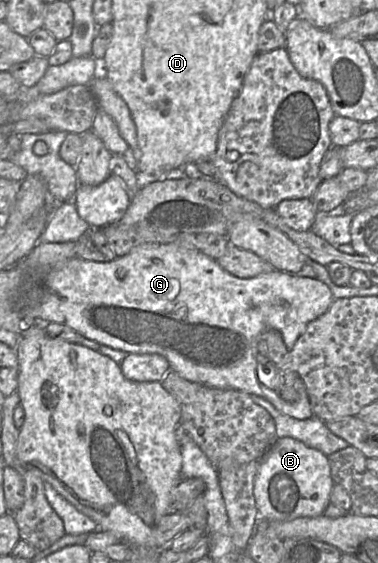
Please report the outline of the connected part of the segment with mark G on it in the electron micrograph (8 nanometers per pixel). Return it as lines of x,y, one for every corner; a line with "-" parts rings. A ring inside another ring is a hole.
175,242
172,243
143,243
134,247
128,254
115,257
115,259
107,262
94,262
83,260
76,256
55,267
53,267
45,276
43,281
43,289
41,293
37,292
34,299
30,301
30,316
35,319
42,319
47,322
62,323
87,339
94,340
100,345
106,345
111,348
134,354
160,354
165,357
170,365
170,370
175,371
184,379
203,384
205,386
221,389
221,390
237,390
256,395
270,402
281,413
299,420
306,420
314,416
311,409
310,400
306,390
306,386
300,378
296,379
295,389
299,393
299,400
295,403
289,403
271,389
260,382
258,371
264,371
264,350
265,341
261,339
261,335
267,330
277,330
282,335
287,350
292,350
298,338
305,332
309,323
323,315
334,301
334,296
330,288
318,279
311,279
295,274
289,274
281,271
272,271
260,276
241,279
226,270
224,270
217,260
205,255
204,253

